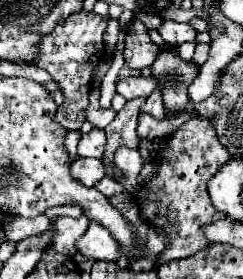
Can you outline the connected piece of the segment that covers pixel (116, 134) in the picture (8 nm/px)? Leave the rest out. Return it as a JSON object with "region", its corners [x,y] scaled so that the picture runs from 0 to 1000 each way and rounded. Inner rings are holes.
{"region":[[[551,355],[527,362],[510,376],[510,391],[469,419],[469,434],[428,462],[436,470],[436,534],[428,534],[428,606],[436,627],[453,642],[477,642],[469,606],[469,548],[486,527],[535,527],[560,534],[568,527],[568,491],[560,491],[560,448],[568,448],[568,405],[576,405],[576,376],[593,369],[593,355]]]}

